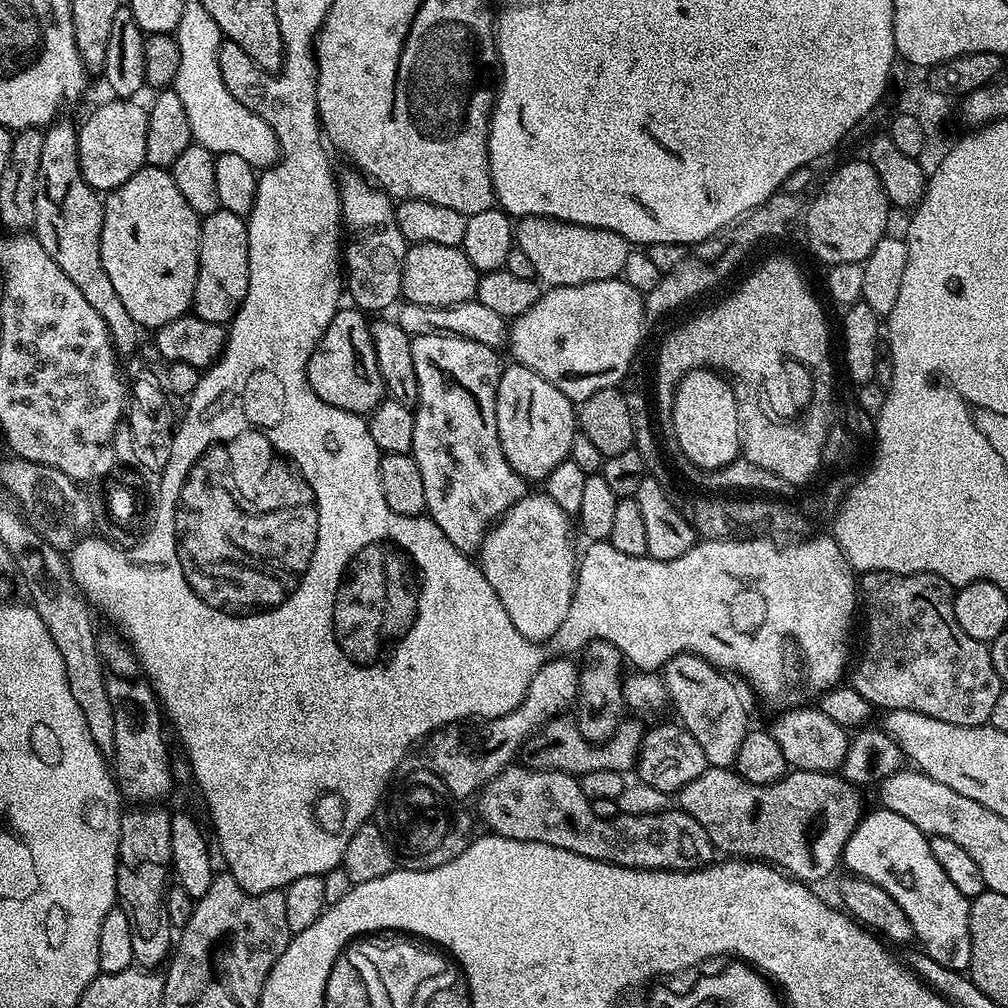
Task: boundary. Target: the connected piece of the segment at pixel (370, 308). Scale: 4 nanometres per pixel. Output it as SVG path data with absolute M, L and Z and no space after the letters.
M351 171L345 176L341 175L338 180L340 211L343 223L347 225L346 247L342 252L342 264L346 269L346 292L352 295L351 303L359 311L365 314L384 314L392 303L395 305L401 299L402 266L409 245L402 230L398 230L396 204L392 197L373 187L359 171Z

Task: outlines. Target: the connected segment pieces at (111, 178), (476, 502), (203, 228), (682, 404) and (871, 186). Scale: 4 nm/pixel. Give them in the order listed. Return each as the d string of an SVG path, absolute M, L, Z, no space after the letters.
M111 98L100 104L79 125L78 162L82 178L97 194L112 192L146 164L148 108L132 98Z
M443 334L412 337L412 353L414 371L418 374L418 402L414 409L414 442L410 455L418 462L418 470L422 470L426 516L461 554L476 554L484 545L489 528L530 492L526 481L506 462L498 438L496 391L502 371L501 353L482 346L482 342Z
M219 208L200 222L200 253L198 282L194 286L191 311L206 322L227 325L246 298L250 286L250 246L248 222L245 217Z
M710 368L690 370L672 398L670 432L676 435L675 447L700 468L711 470L734 462L742 452L738 406L735 387L721 373Z
M867 159L848 160L824 185L820 188L820 193L812 200L812 205L807 205L806 215L803 217L802 225L808 231L808 244L812 247L812 252L824 263L824 266L841 264L842 262L863 262L878 246L878 242L889 231L888 212L890 205L886 194L882 190L882 182L878 182L878 174L874 166L869 164Z

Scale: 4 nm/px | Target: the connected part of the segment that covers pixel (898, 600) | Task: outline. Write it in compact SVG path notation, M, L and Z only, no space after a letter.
M866 572L858 580L858 604L862 609L862 620L864 616L864 649L860 652L860 661L855 661L850 672L850 686L870 702L873 709L887 710L914 710L918 714L926 714L930 718L938 718L938 722L950 722L954 726L978 726L988 724L990 710L994 710L994 702L998 699L998 694L1002 691L1002 681L991 661L989 645L982 640L970 638L962 626L958 626L958 618L954 618L954 606L952 598L954 589L938 574L929 572L911 572L910 574L894 574L893 572Z

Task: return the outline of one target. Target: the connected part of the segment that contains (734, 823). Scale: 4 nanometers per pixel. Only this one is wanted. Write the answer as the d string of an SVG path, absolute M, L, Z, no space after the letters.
M709 767L702 774L698 774L698 778L694 778L694 782L690 782L678 793L679 807L690 813L694 818L698 818L698 823L701 824L702 830L706 830L706 834L710 834L712 839L713 849L720 848L732 858L743 858L745 860L763 860L764 863L772 865L774 868L780 869L781 872L792 877L793 880L803 880L809 886L816 886L819 880L824 880L837 867L842 864L844 855L844 847L846 842L850 842L850 834L854 834L856 827L860 825L862 817L865 815L866 807L860 801L861 789L855 784L851 784L849 780L844 779L839 774L831 772L798 772L795 770L789 771L788 775L776 780L772 784L755 784L754 782L746 782L732 768L713 768Z

